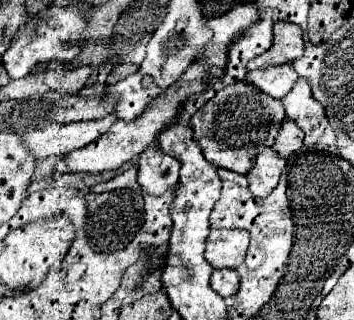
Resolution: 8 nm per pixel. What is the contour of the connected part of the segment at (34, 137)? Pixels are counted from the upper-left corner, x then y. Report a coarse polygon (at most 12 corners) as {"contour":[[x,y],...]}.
{"contour":[[117,113],[51,125],[23,135],[37,159],[67,155],[97,141]]}

